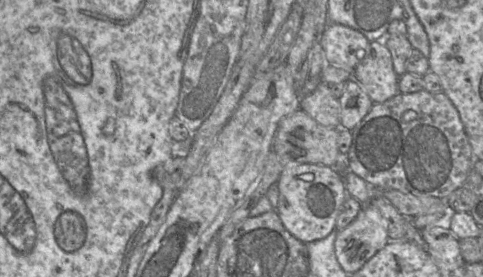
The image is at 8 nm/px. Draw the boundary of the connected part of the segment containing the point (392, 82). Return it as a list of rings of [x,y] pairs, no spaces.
[[[370,42],[369,54],[353,69],[356,80],[373,103],[384,102],[397,93],[399,76],[393,69],[391,53],[385,45]]]

